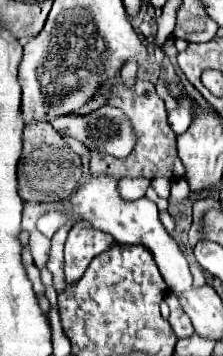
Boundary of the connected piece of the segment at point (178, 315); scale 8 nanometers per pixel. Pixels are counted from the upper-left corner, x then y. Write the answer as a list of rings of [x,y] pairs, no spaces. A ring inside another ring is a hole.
[[[166,295],[166,303],[168,303],[168,307],[170,307],[170,317],[168,317],[168,321],[170,321],[176,337],[178,337],[178,339],[190,337],[190,335],[194,333],[194,327],[192,327],[192,323],[190,323],[188,315],[184,315],[184,311],[182,311],[176,295]]]

